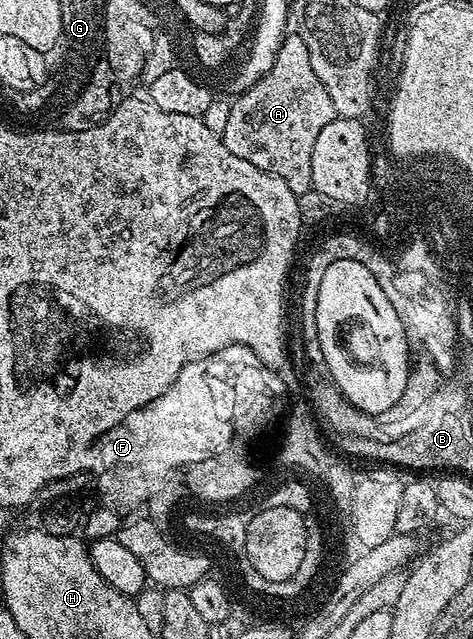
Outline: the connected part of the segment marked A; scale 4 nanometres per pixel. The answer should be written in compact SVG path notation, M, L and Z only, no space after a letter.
M288 30L284 33L283 44L277 50L274 64L252 88L239 93L232 100L230 122L226 122L223 134L224 145L230 154L238 154L250 166L262 170L271 176L277 176L292 193L298 197L313 191L314 182L314 146L318 142L318 134L330 122L337 119L334 101L330 98L330 90L322 84L322 78L314 72L310 62L310 50L306 50L306 42L300 37L299 31Z

